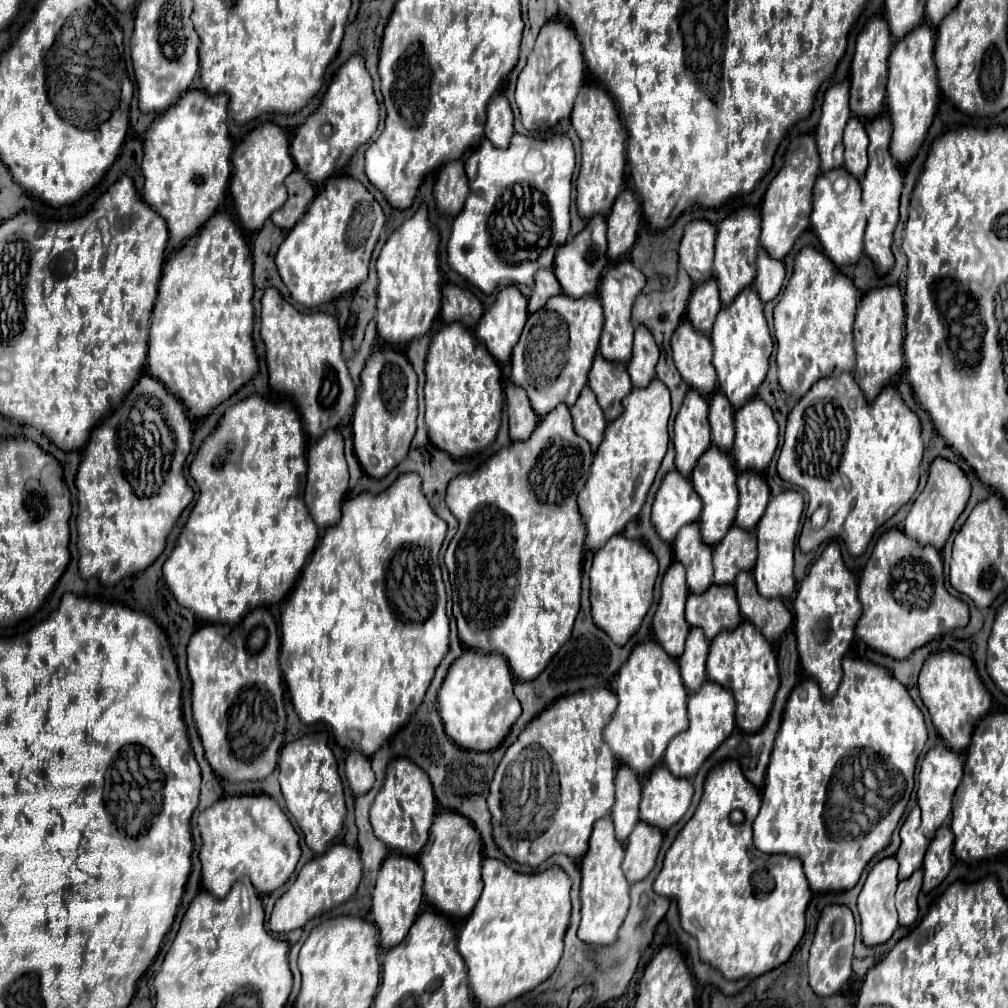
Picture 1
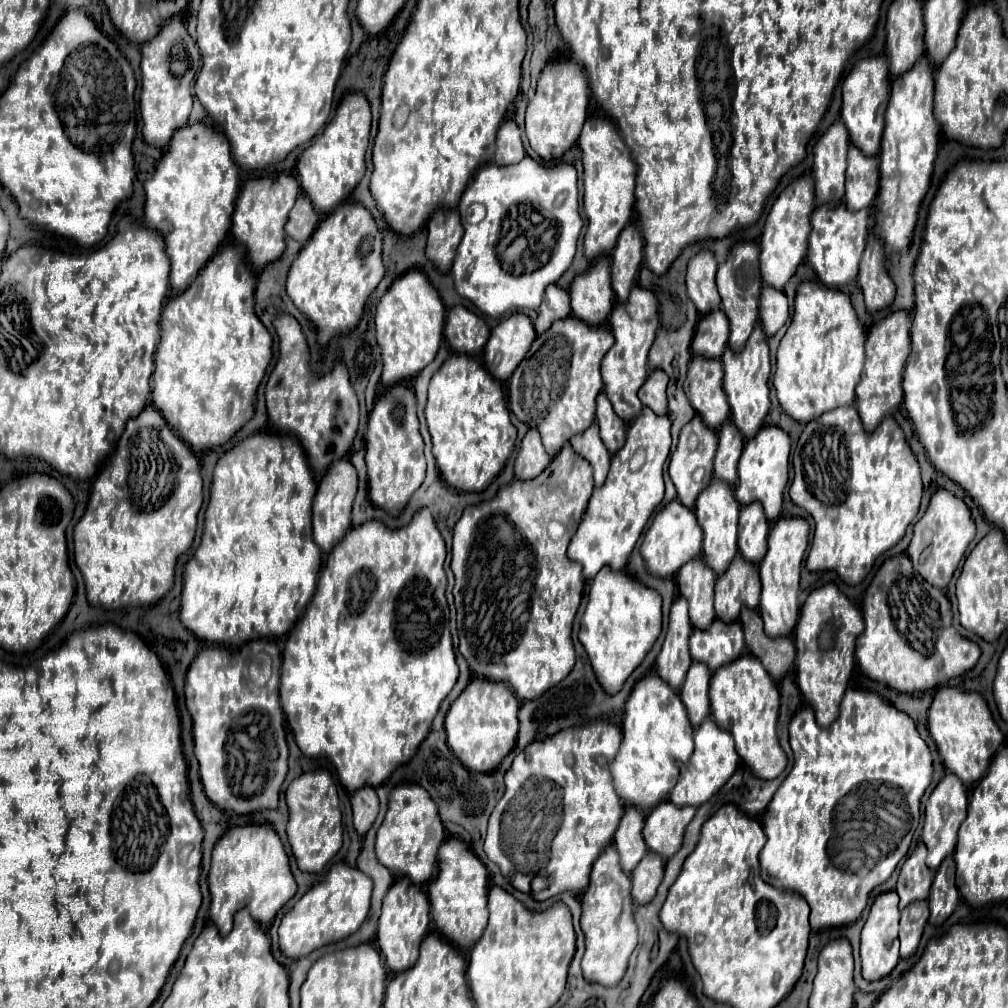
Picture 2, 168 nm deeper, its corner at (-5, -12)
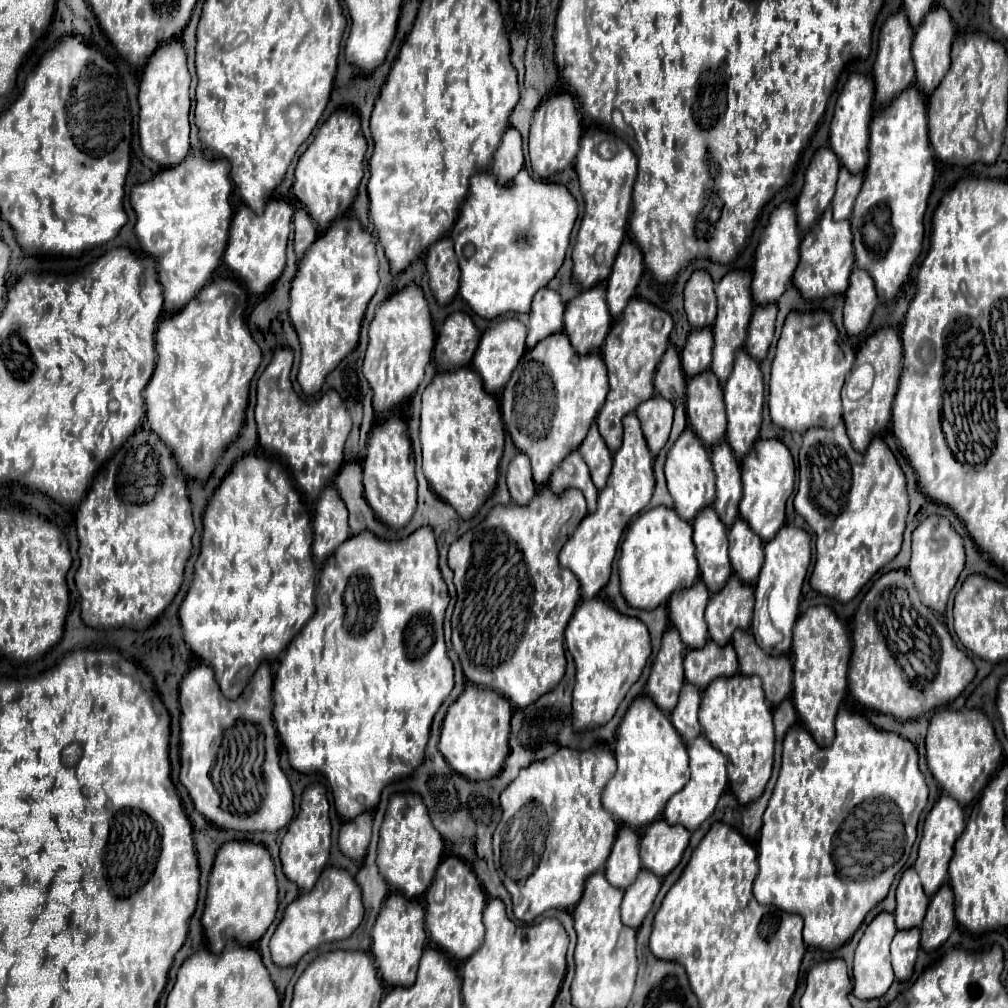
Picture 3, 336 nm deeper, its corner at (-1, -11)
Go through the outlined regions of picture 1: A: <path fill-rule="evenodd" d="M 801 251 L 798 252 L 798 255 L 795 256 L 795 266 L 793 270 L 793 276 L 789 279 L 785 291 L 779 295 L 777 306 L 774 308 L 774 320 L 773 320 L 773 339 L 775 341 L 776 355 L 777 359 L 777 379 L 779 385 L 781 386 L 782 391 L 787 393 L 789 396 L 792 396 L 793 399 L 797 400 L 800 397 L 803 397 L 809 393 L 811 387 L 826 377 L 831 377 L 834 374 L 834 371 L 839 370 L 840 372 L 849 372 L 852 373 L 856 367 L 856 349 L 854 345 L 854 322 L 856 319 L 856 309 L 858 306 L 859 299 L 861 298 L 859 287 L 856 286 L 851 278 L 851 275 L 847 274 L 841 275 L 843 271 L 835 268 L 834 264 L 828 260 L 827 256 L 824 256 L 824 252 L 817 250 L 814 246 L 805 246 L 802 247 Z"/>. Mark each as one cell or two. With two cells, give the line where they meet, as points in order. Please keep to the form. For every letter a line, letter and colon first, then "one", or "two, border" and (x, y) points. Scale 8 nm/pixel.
A: one

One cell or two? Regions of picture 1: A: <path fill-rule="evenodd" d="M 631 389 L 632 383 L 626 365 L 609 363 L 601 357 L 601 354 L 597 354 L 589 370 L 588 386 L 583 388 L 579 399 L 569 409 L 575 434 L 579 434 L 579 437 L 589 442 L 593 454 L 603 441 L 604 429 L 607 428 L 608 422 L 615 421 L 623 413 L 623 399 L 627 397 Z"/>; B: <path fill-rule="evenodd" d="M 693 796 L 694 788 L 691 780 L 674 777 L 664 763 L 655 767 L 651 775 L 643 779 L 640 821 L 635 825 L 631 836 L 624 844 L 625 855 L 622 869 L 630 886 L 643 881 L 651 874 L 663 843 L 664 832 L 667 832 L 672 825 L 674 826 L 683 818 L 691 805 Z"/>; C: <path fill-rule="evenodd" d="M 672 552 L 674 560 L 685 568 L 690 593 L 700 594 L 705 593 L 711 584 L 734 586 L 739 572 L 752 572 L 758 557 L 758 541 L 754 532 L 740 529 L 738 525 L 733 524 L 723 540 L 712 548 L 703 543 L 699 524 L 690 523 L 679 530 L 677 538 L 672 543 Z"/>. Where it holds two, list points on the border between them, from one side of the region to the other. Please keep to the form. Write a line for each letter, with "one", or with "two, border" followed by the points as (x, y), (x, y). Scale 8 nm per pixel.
A: two, border (588, 386), (596, 397), (604, 418), (608, 421)
B: two, border (640, 821), (643, 820), (656, 826), (663, 832)
C: two, border (712, 548), (712, 566), (713, 583)

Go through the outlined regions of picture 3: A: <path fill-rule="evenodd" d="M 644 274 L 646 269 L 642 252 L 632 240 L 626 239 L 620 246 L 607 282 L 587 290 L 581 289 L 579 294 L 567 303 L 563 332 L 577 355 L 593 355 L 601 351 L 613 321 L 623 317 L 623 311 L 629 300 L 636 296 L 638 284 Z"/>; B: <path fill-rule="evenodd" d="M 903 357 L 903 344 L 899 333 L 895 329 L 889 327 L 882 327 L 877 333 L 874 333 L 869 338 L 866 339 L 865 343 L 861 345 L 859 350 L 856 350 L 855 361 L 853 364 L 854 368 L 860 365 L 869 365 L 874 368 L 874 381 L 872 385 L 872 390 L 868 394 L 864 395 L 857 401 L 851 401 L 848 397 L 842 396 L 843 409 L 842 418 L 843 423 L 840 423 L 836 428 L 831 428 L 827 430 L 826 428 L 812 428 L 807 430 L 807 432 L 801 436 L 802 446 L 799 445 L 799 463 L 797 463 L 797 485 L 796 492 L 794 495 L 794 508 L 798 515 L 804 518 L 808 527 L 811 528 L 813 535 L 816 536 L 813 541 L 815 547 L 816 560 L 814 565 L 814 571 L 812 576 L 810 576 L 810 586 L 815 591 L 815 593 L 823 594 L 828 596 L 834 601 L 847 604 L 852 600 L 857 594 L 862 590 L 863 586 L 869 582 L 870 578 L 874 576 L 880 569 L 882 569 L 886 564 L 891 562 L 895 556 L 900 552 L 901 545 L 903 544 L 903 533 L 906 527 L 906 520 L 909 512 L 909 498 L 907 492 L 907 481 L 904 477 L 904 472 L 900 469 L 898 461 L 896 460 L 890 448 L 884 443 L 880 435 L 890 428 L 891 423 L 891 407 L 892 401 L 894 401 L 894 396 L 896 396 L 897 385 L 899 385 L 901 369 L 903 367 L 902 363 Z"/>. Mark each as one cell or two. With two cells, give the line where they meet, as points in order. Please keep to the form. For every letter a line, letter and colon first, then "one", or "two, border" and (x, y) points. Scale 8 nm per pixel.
A: two, border (604, 285), (604, 299), (607, 304), (607, 310), (614, 319)
B: two, border (843, 423), (851, 446), (859, 453), (863, 453), (867, 446), (879, 436)

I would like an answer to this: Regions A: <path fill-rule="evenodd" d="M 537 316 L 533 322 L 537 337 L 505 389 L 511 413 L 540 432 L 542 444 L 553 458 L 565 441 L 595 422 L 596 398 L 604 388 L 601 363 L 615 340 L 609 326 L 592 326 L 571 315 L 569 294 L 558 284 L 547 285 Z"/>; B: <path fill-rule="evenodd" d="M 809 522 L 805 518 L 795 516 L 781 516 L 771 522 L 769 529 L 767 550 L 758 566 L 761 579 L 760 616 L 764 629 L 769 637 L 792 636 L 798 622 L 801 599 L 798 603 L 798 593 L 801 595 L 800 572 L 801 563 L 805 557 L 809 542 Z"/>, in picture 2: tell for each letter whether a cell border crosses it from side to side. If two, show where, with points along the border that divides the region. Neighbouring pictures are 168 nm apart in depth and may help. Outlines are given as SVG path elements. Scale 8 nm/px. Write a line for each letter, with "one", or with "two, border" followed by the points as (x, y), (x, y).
A: two, border (570, 315), (568, 314), (563, 318), (555, 320), (543, 332), (537, 334)
B: one

